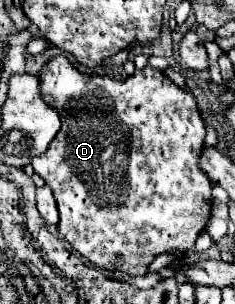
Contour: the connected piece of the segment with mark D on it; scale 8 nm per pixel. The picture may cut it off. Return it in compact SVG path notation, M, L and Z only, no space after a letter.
M58 55L58 57L50 59L42 67L42 71L38 73L38 79L40 79L40 95L42 95L42 99L50 107L54 107L60 113L60 119L62 119L62 129L58 131L56 139L50 143L50 147L42 155L32 159L34 171L54 191L54 197L56 197L56 203L58 203L58 211L60 211L58 235L64 241L68 241L72 245L72 249L76 249L82 257L86 257L94 265L104 267L104 269L126 271L130 275L146 275L146 267L160 253L166 253L170 249L182 249L182 251L194 249L194 243L196 243L198 235L208 225L210 209L212 209L212 197L210 197L212 183L208 183L208 177L196 165L196 155L200 155L200 147L204 147L206 125L204 125L204 121L202 121L200 113L198 113L198 105L196 105L194 97L186 89L182 89L174 81L170 81L162 71L152 69L152 67L144 67L142 71L136 71L128 79L116 81L116 79L110 79L110 77L88 77L88 75L80 73L74 65L70 65L64 55Z

